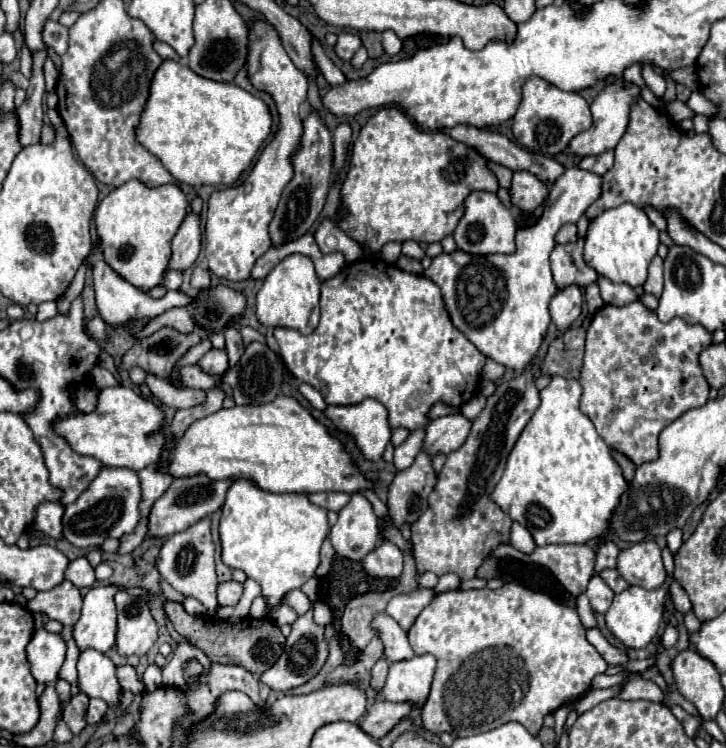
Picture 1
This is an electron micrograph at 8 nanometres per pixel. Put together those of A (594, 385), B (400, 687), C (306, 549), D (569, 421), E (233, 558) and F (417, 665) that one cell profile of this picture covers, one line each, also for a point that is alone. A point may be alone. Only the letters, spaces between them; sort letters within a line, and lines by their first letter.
A
B F
C E
D

